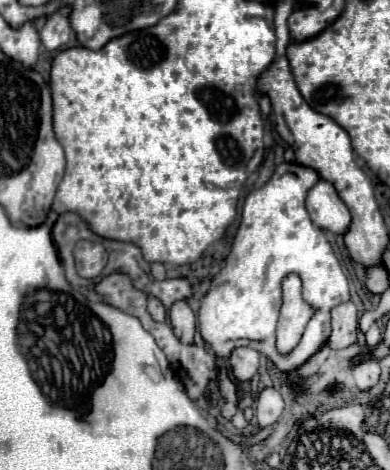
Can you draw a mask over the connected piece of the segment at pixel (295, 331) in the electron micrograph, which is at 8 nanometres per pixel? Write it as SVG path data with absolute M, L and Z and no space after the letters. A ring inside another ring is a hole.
M296 274L282 281L282 306L276 329L276 347L280 353L290 353L290 349L294 349L306 323L314 315L314 309L301 297L301 288L301 279Z

